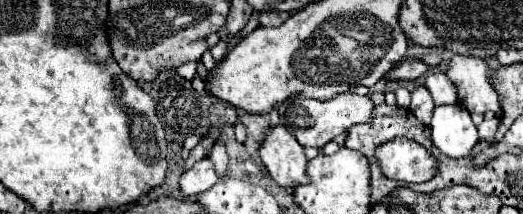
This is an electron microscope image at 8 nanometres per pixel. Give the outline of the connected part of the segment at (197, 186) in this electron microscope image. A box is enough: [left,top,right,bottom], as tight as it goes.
[179,158,217,198]

